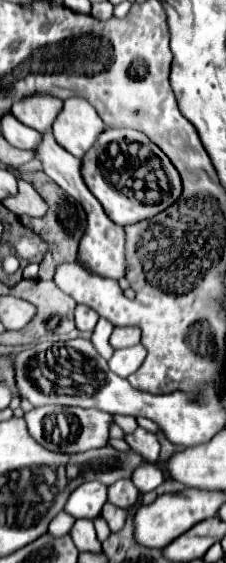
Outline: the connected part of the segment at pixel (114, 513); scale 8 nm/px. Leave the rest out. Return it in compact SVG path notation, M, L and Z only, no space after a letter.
M105 503L105 507L103 507L103 513L101 513L101 515L105 517L105 521L109 523L111 531L115 531L115 533L125 525L125 511L123 511L123 509L119 509L119 507L115 507L115 505Z

